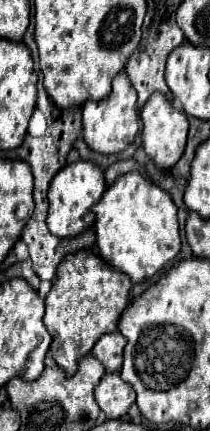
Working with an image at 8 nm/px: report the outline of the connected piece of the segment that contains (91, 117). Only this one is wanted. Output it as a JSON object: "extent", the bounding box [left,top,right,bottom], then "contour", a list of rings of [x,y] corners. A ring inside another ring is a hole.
{"extent":[82,72,140,154],"contour":[[[118,72],[112,82],[112,92],[108,98],[94,102],[88,100],[82,106],[82,136],[88,148],[100,154],[118,154],[130,146],[140,130],[140,116],[136,108],[136,90],[130,84],[126,72]]]}

